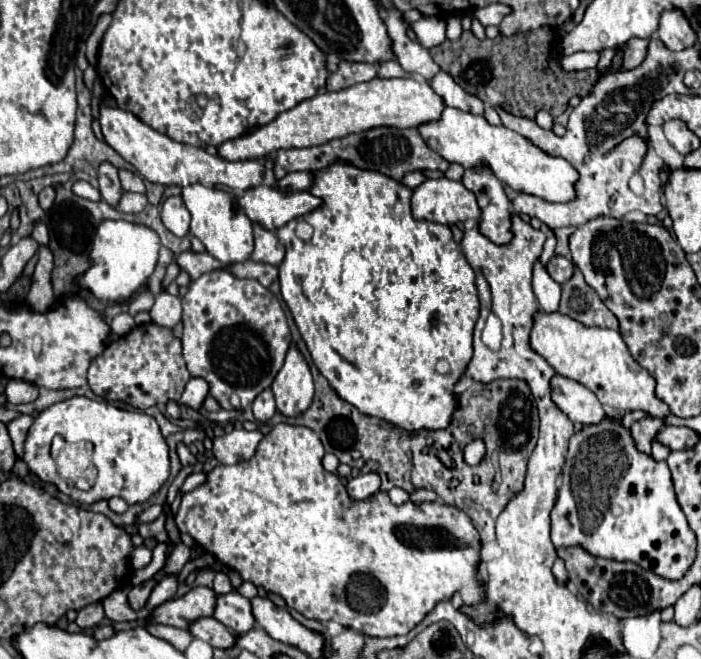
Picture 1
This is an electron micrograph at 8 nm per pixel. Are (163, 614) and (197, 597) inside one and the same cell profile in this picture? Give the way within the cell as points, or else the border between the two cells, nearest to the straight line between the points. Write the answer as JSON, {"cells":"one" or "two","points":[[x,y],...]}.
{"cells":"one","points":[[174,606],[192,599]]}

